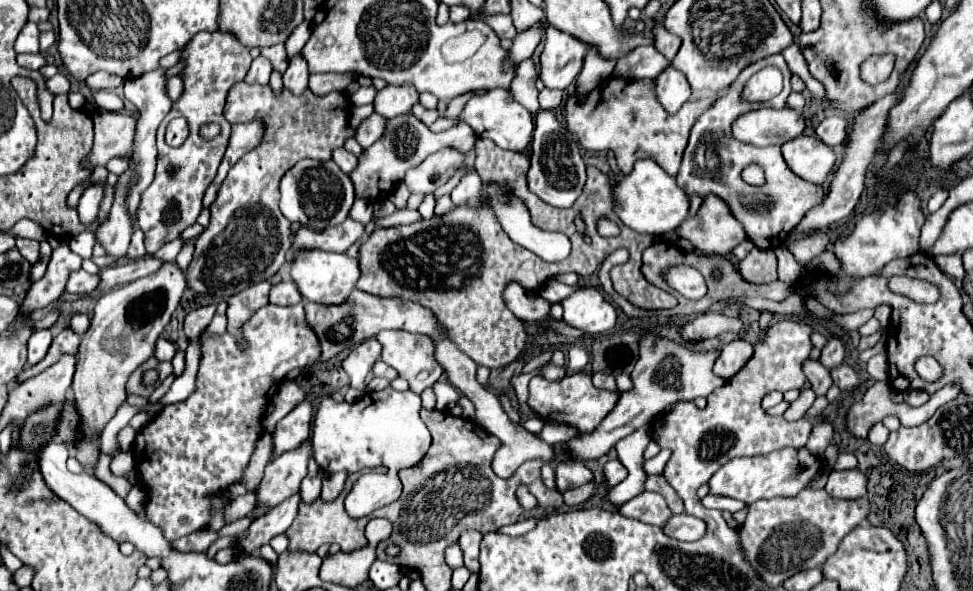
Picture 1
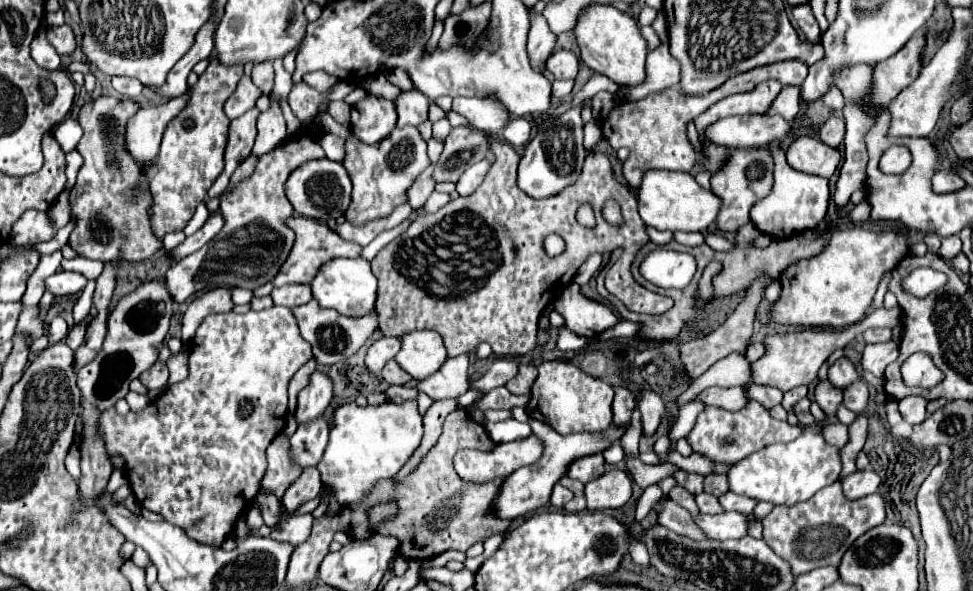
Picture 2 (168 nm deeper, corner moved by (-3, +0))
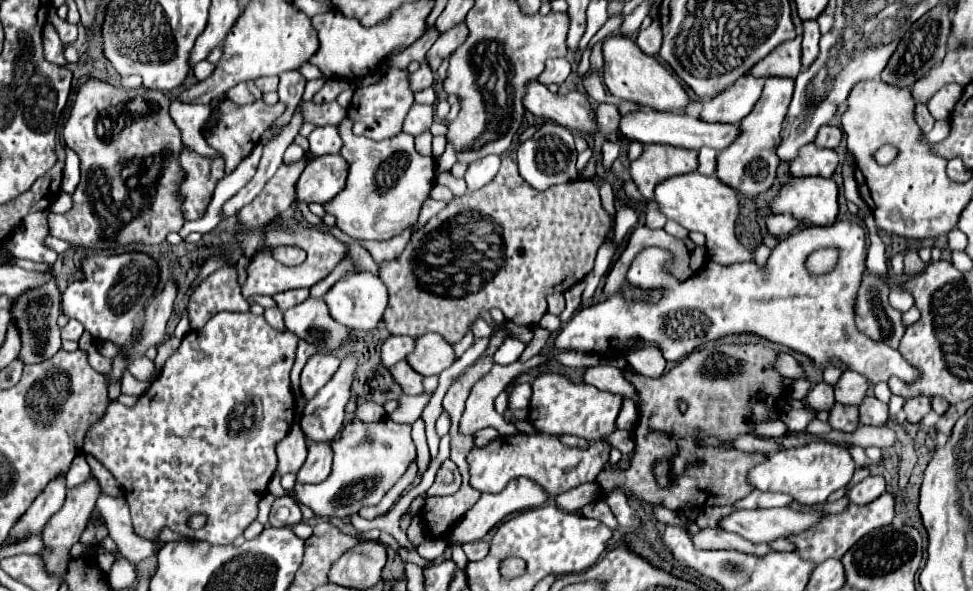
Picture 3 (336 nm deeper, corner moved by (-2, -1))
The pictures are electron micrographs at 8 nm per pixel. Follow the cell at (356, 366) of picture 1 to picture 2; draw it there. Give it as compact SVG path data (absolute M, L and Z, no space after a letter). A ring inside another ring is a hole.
M381 337L381 339L377 339L367 351L367 357L365 357L367 369L371 373L379 375L381 369L385 367L385 363L391 361L399 351L401 351L401 339L397 339L397 337Z

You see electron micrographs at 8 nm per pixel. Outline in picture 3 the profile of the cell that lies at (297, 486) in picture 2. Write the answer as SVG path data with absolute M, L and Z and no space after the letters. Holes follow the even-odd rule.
M308 444L308 458L298 470L296 484L320 484L328 478L332 468L332 450L330 444Z

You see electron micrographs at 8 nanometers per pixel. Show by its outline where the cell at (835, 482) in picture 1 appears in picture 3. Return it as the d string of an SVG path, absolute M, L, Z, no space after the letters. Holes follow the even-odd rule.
M868 476L860 484L852 486L846 496L854 504L868 504L868 502L876 500L884 492L884 488L886 488L886 482L882 476Z

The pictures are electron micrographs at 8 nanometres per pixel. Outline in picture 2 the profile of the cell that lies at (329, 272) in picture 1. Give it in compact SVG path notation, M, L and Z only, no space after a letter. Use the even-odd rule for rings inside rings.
M357 257L357 259L333 259L329 265L321 267L321 273L311 283L313 297L329 309L339 311L345 317L363 317L367 313L373 313L375 299L377 299L377 279L371 273L369 261Z

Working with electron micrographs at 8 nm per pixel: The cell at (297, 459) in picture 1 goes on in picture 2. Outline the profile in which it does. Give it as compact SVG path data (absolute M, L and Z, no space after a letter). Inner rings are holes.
M319 415L317 419L299 425L297 431L291 435L291 455L301 467L317 465L321 461L323 451L329 443L329 429L331 419Z

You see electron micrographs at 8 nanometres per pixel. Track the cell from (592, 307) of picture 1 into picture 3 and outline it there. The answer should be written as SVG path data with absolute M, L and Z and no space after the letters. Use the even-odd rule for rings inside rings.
M854 220L836 222L824 228L802 228L788 234L772 250L766 274L762 274L754 262L724 266L708 261L703 269L685 281L672 277L662 286L652 286L664 288L664 296L658 304L630 304L620 296L612 296L594 306L580 308L560 328L554 344L560 350L596 352L614 358L622 352L626 340L640 338L658 342L664 358L668 362L678 362L700 344L714 342L726 334L752 332L810 356L818 366L836 358L874 384L886 382L890 376L914 384L920 378L920 372L898 350L856 330L856 290L866 272L866 250L868 242L864 228ZM822 248L836 248L838 264L828 274L812 276L806 268L806 260L812 252Z

